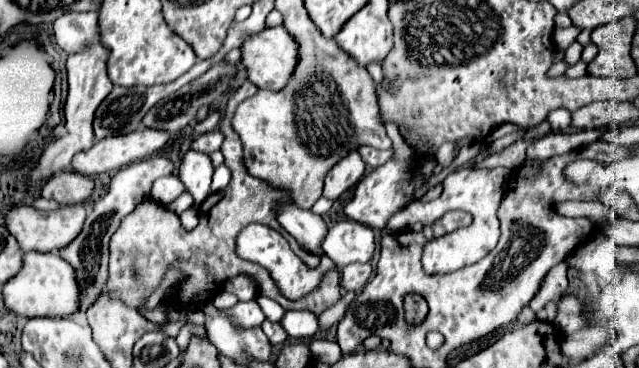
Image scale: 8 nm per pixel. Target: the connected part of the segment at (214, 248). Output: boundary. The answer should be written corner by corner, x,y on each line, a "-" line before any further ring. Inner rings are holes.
231,102
225,110
225,116
221,120
219,130
225,134
225,142
221,146
221,152
225,156
225,164
229,168
233,168
233,178
229,182
229,186
223,192
211,194
199,208
199,226
195,230
183,230
181,220
175,212
169,212
167,208
159,204
159,202
145,202
139,204
131,214
127,214
125,220
121,220
119,230
113,234
111,238
111,276
109,276
109,290
115,298
121,298
127,306
137,308
143,298
147,298
161,282
163,274
175,266
179,270
185,272
185,280
179,284
179,294
177,300
179,304
191,308
197,306
197,302
205,296
199,294
215,294
219,280
223,278
231,278
237,274
245,274
249,278
253,278
259,286
259,294
279,302
285,310
309,310
313,314
321,314
323,310
327,310
329,306
333,306
335,302
341,298
340,277
338,271
334,268
328,271
315,292
311,292
297,300
291,302
287,298
281,298
277,286
271,282
269,272
259,264
253,262
245,262
235,254
235,238
237,234
251,222
259,222
265,224
273,230
281,230
281,236
285,236
285,240
289,240
291,250
295,254
299,254
299,258
309,266
315,268
319,264
319,258
315,254
309,254
307,250
301,250
301,246
297,244
297,240
285,230
281,228
281,224
277,222
275,210
273,210
273,202
281,202
285,198
289,198
289,194
285,190
277,190
271,188
267,182
251,176
247,172
247,168
243,166
243,148
241,148
241,140
237,136
237,132
231,128
231,116
233,110
237,106
-
205,268
209,270
209,274
205,276

